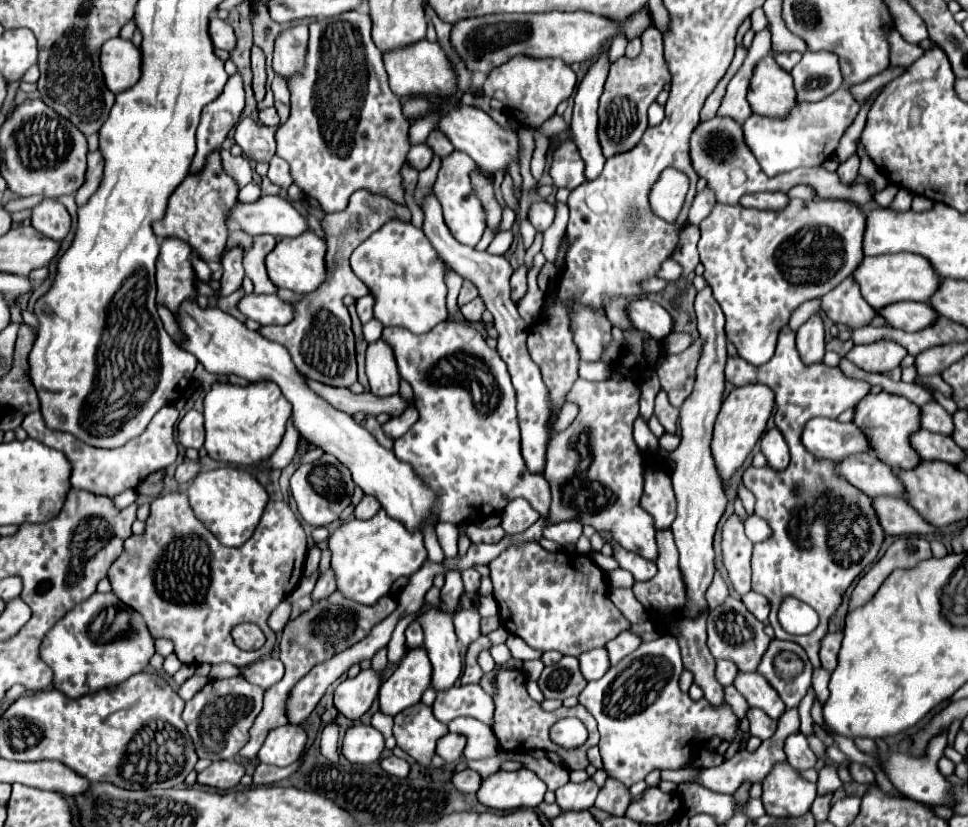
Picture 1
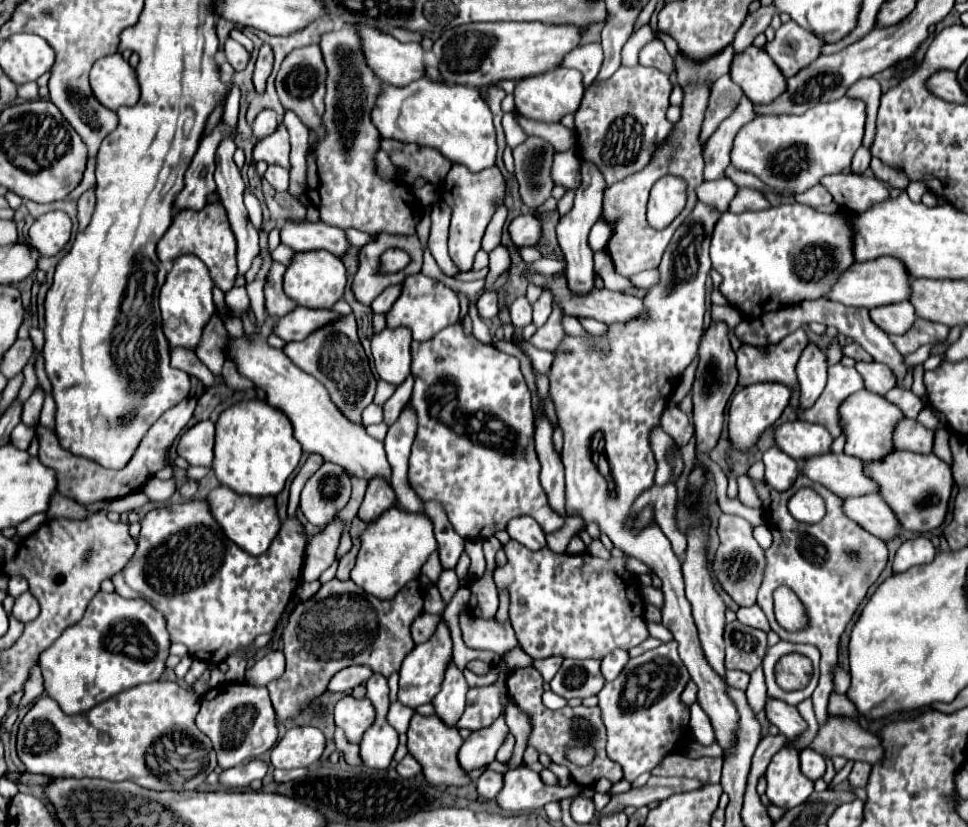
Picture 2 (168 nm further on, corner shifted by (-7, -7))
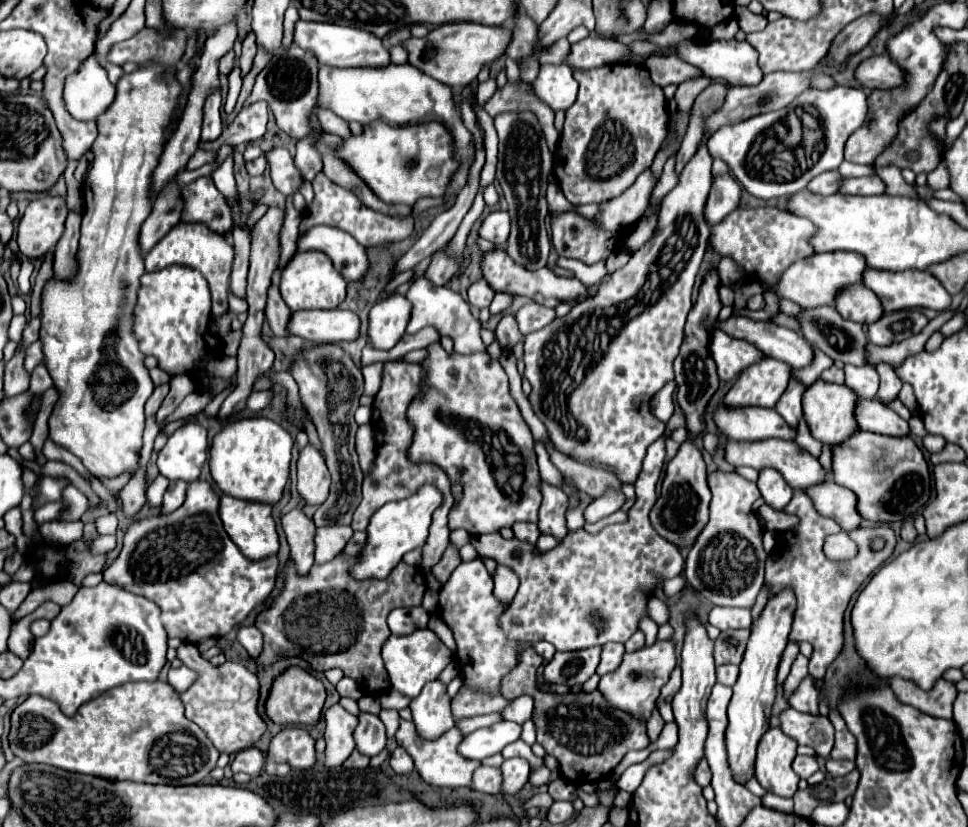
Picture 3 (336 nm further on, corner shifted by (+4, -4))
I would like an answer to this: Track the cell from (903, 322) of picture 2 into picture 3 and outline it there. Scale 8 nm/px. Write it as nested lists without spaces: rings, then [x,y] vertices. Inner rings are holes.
[[[863,284],[841,290],[841,294],[835,298],[835,308],[843,318],[849,318],[859,324],[871,324],[883,316],[879,298]]]

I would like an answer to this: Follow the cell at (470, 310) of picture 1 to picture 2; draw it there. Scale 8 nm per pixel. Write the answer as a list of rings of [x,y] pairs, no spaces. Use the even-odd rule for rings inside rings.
[[[486,291],[476,305],[482,319],[492,319],[498,315],[498,295],[494,291]]]

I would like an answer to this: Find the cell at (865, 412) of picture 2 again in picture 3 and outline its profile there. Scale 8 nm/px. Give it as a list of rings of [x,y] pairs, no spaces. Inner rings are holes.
[[[815,380],[813,384],[809,384],[805,388],[805,398],[801,402],[803,402],[803,418],[805,418],[813,438],[821,440],[823,444],[835,446],[839,442],[845,442],[853,434],[853,430],[857,430],[857,424],[853,418],[857,394],[843,384],[831,384],[831,382]]]

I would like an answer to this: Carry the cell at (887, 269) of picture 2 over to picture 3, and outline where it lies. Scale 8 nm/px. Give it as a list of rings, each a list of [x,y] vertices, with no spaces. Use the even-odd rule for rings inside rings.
[[[835,250],[829,254],[815,252],[805,260],[793,262],[793,266],[789,266],[781,274],[779,282],[773,284],[773,292],[781,298],[787,298],[787,300],[799,304],[801,308],[809,308],[809,306],[815,308],[815,306],[823,306],[823,304],[833,304],[837,292],[843,286],[861,282],[865,268],[867,268],[865,258],[861,258],[859,254],[853,254],[853,252],[845,252],[845,250]]]

